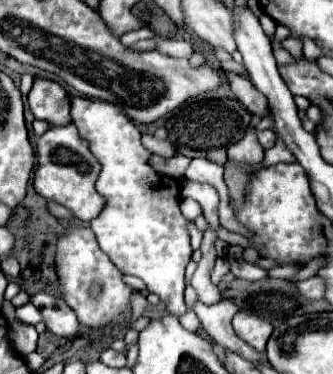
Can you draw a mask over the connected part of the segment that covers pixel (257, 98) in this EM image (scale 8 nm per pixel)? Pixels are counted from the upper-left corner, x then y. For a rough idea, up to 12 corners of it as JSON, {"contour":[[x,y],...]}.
{"contour":[[228,75],[236,99],[258,117],[270,113],[268,101],[242,77]]}

